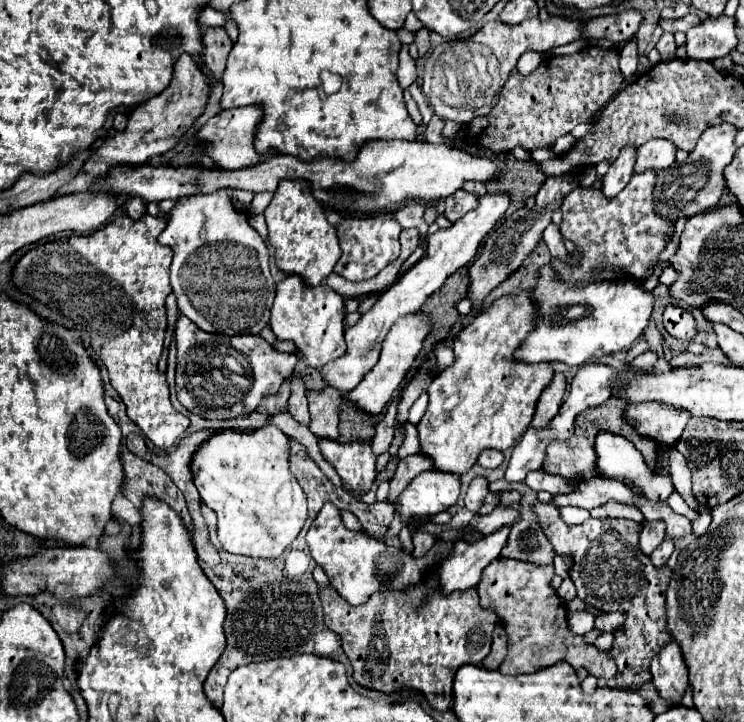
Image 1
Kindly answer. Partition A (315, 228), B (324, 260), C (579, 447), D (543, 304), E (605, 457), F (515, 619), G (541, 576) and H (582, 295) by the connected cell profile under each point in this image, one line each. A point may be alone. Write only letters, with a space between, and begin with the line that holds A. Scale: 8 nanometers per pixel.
A B
C
D H
E
F G

